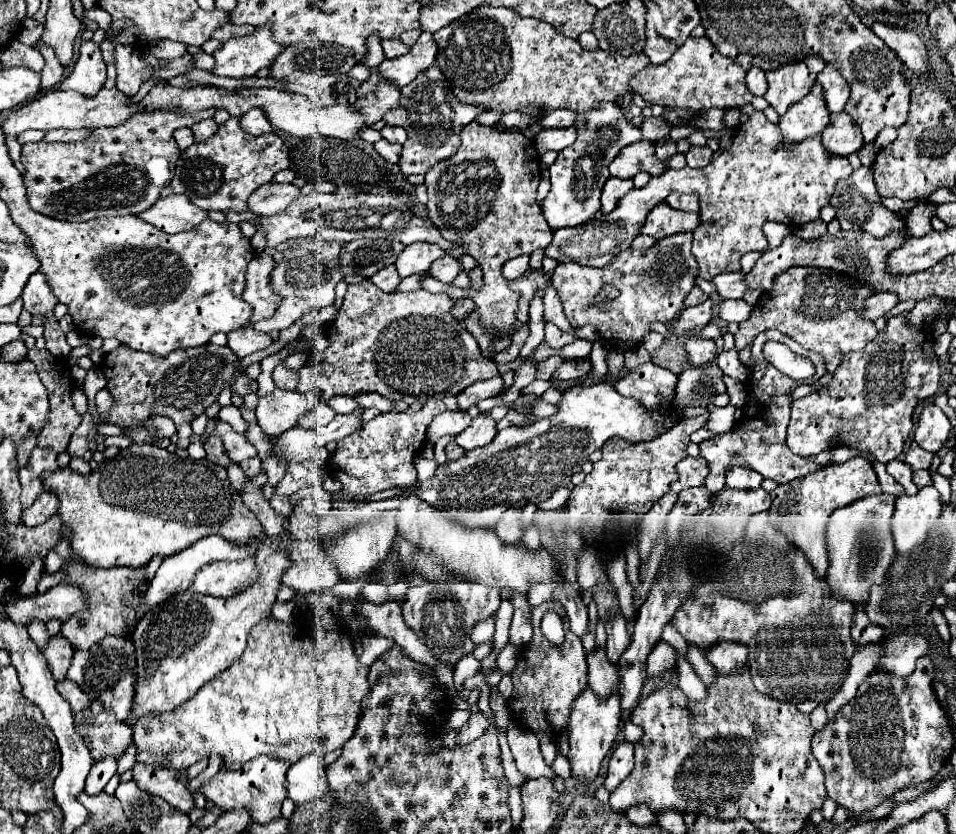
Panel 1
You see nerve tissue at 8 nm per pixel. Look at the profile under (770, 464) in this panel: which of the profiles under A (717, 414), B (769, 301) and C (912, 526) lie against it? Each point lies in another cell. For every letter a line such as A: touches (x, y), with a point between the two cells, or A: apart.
A: touches (730, 428)
B: touches (777, 330)
C: apart

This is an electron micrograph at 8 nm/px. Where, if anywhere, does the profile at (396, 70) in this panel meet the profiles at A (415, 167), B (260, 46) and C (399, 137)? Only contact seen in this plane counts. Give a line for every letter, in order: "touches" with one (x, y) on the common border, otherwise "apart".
A: touches (417, 75)
B: apart
C: apart

